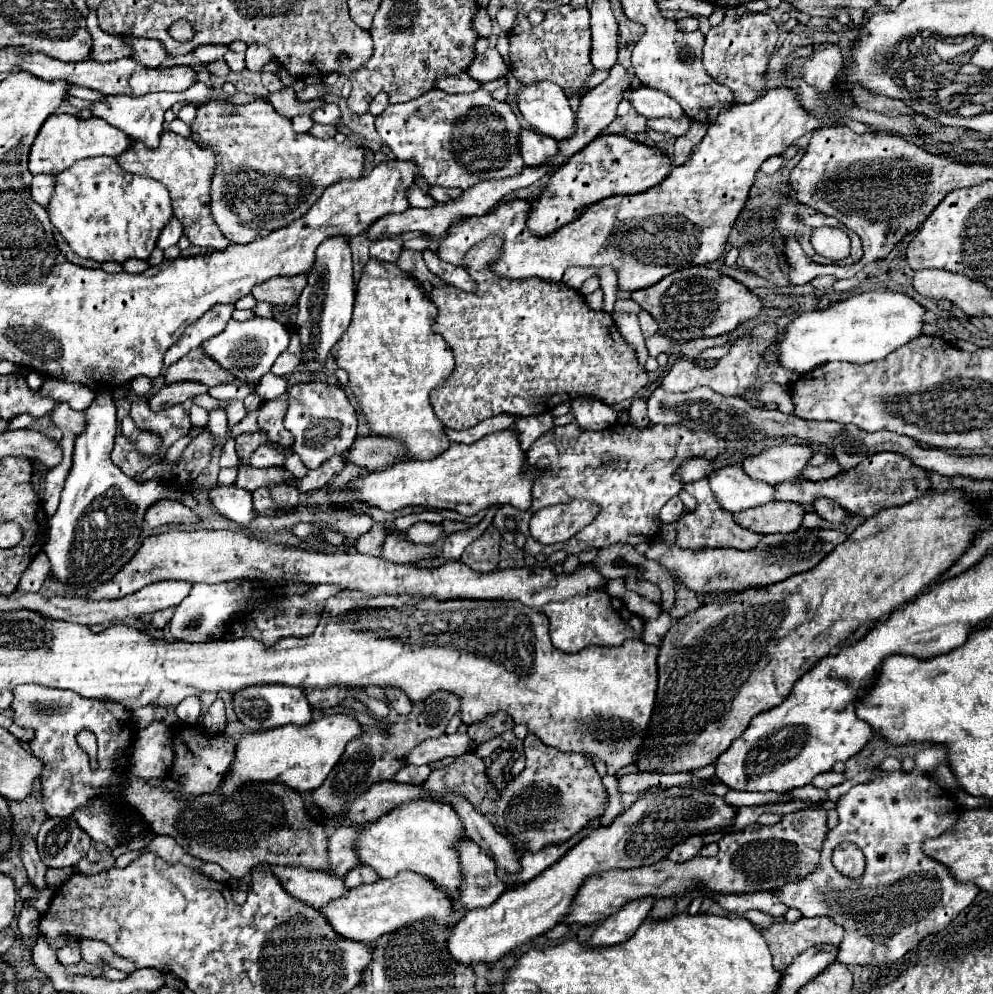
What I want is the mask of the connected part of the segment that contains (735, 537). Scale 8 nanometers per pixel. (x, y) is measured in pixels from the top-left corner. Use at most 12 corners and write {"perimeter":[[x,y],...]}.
{"perimeter":[[707,479],[685,485],[699,501],[677,523],[685,549],[753,549],[763,535],[739,527]]}

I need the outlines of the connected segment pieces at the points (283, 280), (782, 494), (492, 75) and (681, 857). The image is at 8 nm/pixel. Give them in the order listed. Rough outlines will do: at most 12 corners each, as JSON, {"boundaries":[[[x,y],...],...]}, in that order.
{"boundaries":[[[305,273],[273,277],[255,285],[251,295],[271,305],[295,305]],[[875,453],[831,479],[795,477],[777,501],[817,497],[869,519],[929,487],[899,453]],[[495,47],[475,55],[469,77],[493,81],[507,75],[507,65]],[[687,837],[667,853],[675,863],[697,857],[701,837]]]}

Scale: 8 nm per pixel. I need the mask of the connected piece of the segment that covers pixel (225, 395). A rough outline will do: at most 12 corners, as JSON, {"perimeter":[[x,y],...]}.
{"perimeter":[[225,383],[211,387],[213,399],[245,399],[255,385]]}

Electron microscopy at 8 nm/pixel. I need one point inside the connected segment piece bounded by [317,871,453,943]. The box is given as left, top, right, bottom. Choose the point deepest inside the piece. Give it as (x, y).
(363, 914)

